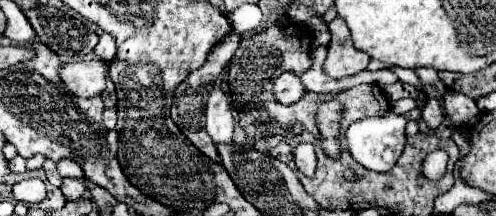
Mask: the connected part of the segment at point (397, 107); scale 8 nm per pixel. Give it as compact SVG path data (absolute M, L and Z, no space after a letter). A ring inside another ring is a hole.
M410 97L402 98L391 103L391 110L397 114L404 115L408 111L416 108L416 102Z

